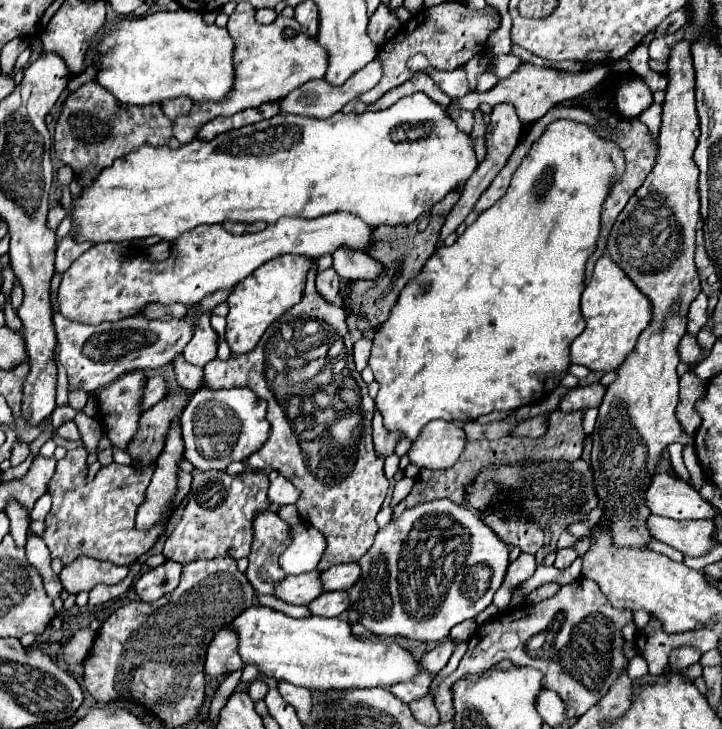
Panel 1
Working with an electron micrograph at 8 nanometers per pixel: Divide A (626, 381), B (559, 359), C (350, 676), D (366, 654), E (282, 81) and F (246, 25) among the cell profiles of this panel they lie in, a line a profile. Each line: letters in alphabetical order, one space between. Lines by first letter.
A
B
C D
E F

